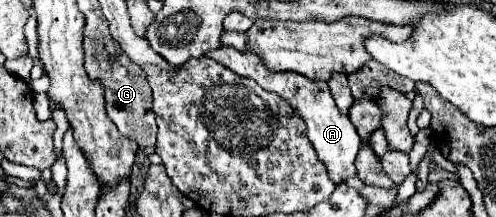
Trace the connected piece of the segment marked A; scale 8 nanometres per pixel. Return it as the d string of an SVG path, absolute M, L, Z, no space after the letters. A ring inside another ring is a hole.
M221 45L219 49L209 51L209 57L215 59L217 63L221 63L223 67L231 69L233 73L257 81L263 89L279 93L293 107L293 111L305 121L307 137L309 137L313 149L317 151L319 161L325 163L329 177L337 185L345 183L349 177L357 175L355 157L357 157L359 147L361 147L361 137L357 135L357 131L355 131L353 123L349 121L349 117L339 113L339 109L337 109L337 105L335 105L335 101L333 101L333 97L329 93L327 83L313 81L309 77L301 77L301 73L283 73L283 71L281 73L273 73L273 71L265 69L265 63L261 61L261 57L257 57L253 53L237 51L237 49L227 47L227 45Z

